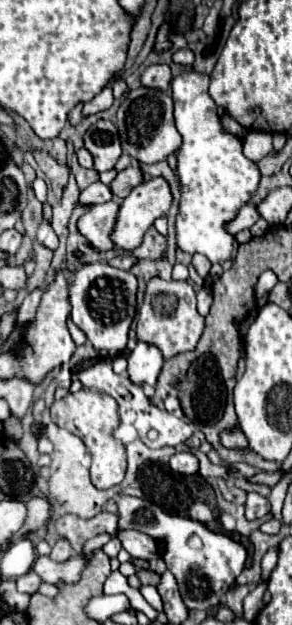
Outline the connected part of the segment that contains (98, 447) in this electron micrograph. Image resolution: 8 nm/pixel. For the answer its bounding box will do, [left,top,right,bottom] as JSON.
[50,389,126,489]

